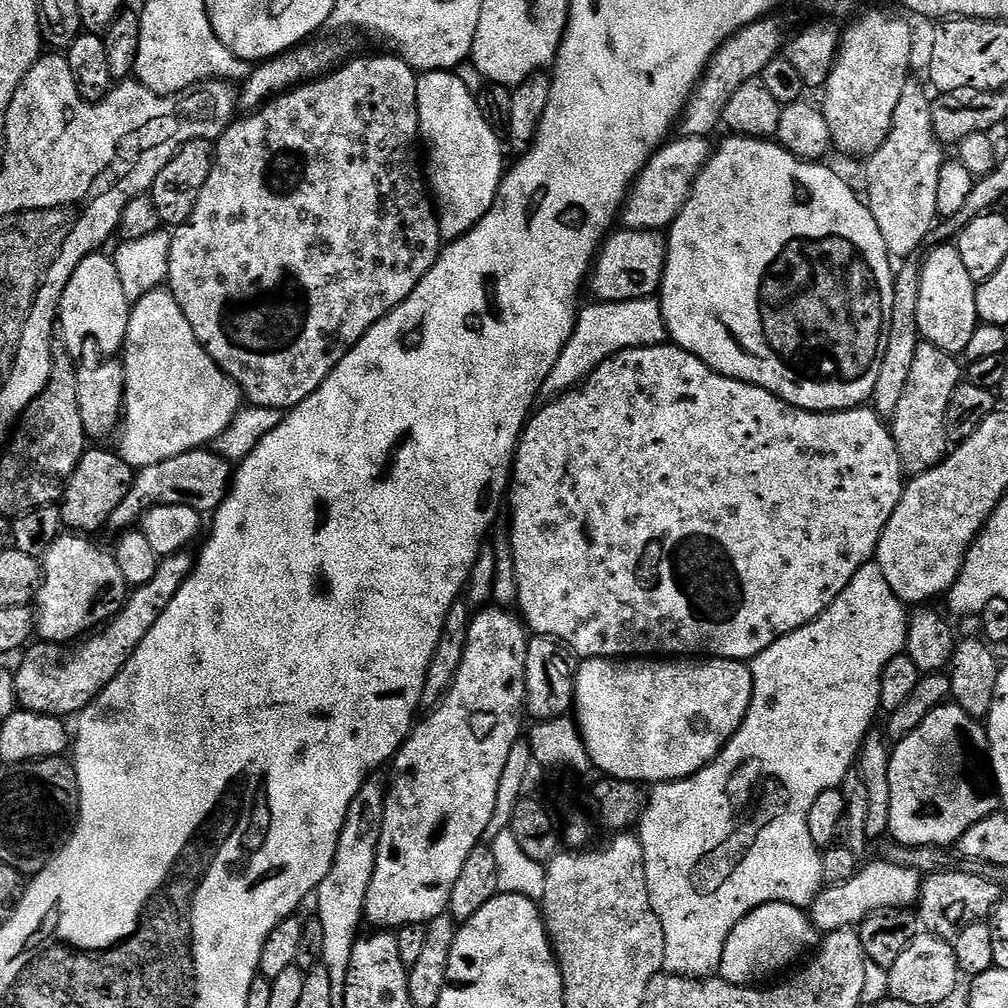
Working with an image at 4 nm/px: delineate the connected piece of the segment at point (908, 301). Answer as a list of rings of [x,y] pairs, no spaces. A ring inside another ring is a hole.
[[[908,258],[894,272],[894,306],[890,306],[888,341],[884,344],[882,370],[878,370],[878,382],[874,382],[870,401],[871,407],[882,418],[891,417],[892,412],[898,406],[898,401],[902,398],[902,389],[906,386],[906,378],[910,378],[910,366],[914,363],[914,354],[922,343],[922,337],[918,330],[918,318],[916,317],[920,265],[919,259]]]

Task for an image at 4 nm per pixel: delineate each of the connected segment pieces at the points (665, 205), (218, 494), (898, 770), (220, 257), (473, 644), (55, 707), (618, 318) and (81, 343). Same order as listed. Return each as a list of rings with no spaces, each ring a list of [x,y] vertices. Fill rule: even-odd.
[[[681,135],[680,140],[677,138],[669,139],[661,148],[652,155],[650,162],[645,166],[638,178],[632,183],[632,187],[628,189],[628,195],[622,209],[622,224],[625,229],[634,232],[660,232],[671,228],[674,218],[678,218],[678,214],[682,210],[682,206],[686,206],[686,202],[692,193],[694,182],[698,178],[698,174],[706,166],[706,162],[712,157],[714,151],[713,145],[702,136],[685,136]]]
[[[207,447],[178,454],[178,458],[166,458],[166,462],[154,462],[154,466],[146,466],[133,475],[130,490],[126,490],[126,498],[122,498],[118,506],[114,506],[114,514],[110,514],[107,527],[113,528],[113,533],[116,534],[135,529],[140,519],[151,508],[158,506],[187,503],[198,513],[215,513],[221,502],[228,497],[233,475],[233,465],[217,451]]]
[[[945,702],[926,714],[926,722],[891,749],[888,767],[891,839],[908,848],[955,845],[974,822],[993,816],[1001,802],[986,779],[987,750],[985,725],[955,702]]]
[[[395,54],[360,56],[357,60],[350,60],[326,76],[293,88],[291,92],[283,92],[257,112],[240,118],[244,120],[237,119],[229,124],[219,140],[215,141],[210,178],[206,178],[206,186],[202,186],[202,194],[198,194],[194,214],[190,214],[185,224],[171,233],[167,287],[182,314],[186,314],[186,322],[190,322],[206,354],[210,354],[217,366],[239,386],[243,399],[249,405],[287,410],[314,394],[314,390],[318,390],[332,373],[334,366],[342,362],[344,355],[383,316],[388,316],[399,304],[406,302],[406,298],[410,298],[414,286],[422,282],[442,251],[440,222],[426,187],[422,156],[418,151],[418,73]]]
[[[488,606],[473,615],[462,664],[447,694],[424,721],[421,719],[413,727],[391,761],[392,780],[390,776],[384,798],[374,878],[364,907],[365,921],[372,923],[373,929],[427,925],[435,916],[445,915],[458,873],[466,858],[470,858],[470,850],[481,843],[483,831],[494,815],[502,770],[511,746],[521,737],[520,723],[526,720],[526,650],[530,636],[525,625],[512,614],[501,607]]]
[[[191,551],[175,552],[160,558],[158,571],[146,586],[135,589],[129,595],[123,610],[113,620],[103,625],[102,631],[81,643],[73,656],[68,656],[64,664],[56,664],[55,651],[39,646],[24,660],[20,669],[16,668],[16,703],[25,712],[40,712],[44,716],[61,718],[75,717],[84,711],[87,704],[101,692],[126,666],[126,662],[138,650],[142,638],[150,634],[150,626],[162,618],[166,606],[174,602],[174,594],[182,590],[182,582],[196,565],[196,556]]]
[[[659,299],[591,303],[585,308],[583,305],[576,313],[576,325],[562,354],[558,354],[558,362],[554,362],[554,370],[550,370],[544,383],[545,397],[555,398],[577,384],[583,384],[601,362],[609,360],[611,356],[617,356],[622,350],[658,346],[669,339]]]
[[[93,254],[74,270],[60,299],[58,336],[66,342],[73,358],[80,358],[87,344],[93,344],[104,358],[112,358],[124,347],[130,301],[122,288],[113,259]]]

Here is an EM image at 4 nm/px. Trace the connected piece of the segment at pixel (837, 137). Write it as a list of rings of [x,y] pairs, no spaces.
[[[868,12],[857,24],[843,29],[840,54],[823,89],[822,111],[830,126],[832,148],[844,156],[869,158],[886,142],[894,110],[912,68],[912,28],[896,16]]]

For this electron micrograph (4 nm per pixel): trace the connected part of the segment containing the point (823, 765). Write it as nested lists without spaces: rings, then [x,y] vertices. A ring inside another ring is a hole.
[[[874,563],[863,564],[854,574],[854,578],[834,598],[834,602],[818,618],[814,618],[806,626],[786,634],[762,654],[750,661],[752,669],[752,697],[749,709],[740,729],[730,738],[728,745],[717,754],[702,770],[698,770],[687,780],[670,780],[666,784],[657,784],[647,793],[638,825],[638,835],[642,842],[644,861],[646,862],[646,886],[650,894],[650,902],[654,914],[660,917],[660,925],[664,931],[666,950],[664,951],[665,973],[674,976],[691,976],[708,978],[719,969],[722,962],[722,950],[726,946],[726,938],[746,914],[750,914],[758,906],[782,902],[797,906],[811,905],[813,898],[825,887],[822,874],[822,852],[817,848],[814,838],[810,838],[810,806],[818,799],[818,794],[826,794],[826,790],[834,790],[843,784],[846,774],[853,771],[858,760],[858,753],[865,736],[873,727],[872,719],[880,707],[880,679],[882,670],[894,657],[905,651],[908,642],[909,609],[890,590],[890,582],[882,574],[882,570]]]

